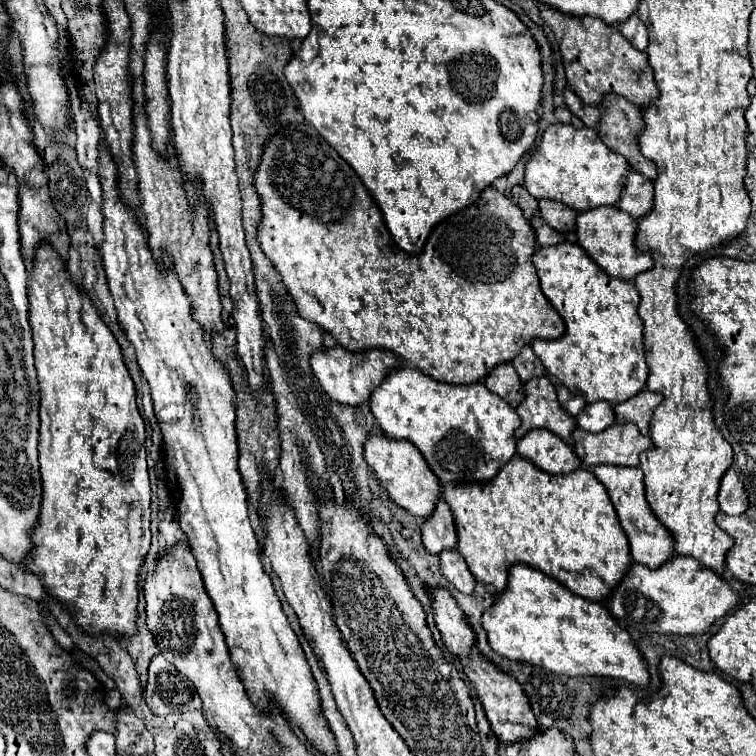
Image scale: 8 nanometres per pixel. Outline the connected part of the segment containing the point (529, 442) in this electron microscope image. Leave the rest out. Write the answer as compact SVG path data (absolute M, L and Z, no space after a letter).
M533 430L517 442L517 454L531 460L547 474L571 474L579 468L579 458L569 444L549 430Z

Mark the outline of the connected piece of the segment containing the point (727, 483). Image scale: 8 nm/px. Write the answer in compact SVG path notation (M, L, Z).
M729 468L721 480L719 506L721 506L721 512L725 512L727 516L741 516L741 514L745 514L745 510L749 506L747 496L743 492L743 484L737 478L733 468Z

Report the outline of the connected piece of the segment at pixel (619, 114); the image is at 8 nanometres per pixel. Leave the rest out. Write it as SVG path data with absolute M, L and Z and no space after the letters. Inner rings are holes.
M605 96L601 106L601 122L597 132L601 140L615 152L623 154L629 160L631 170L647 176L649 180L657 178L657 166L653 160L645 158L637 146L637 134L645 128L641 112L621 96Z

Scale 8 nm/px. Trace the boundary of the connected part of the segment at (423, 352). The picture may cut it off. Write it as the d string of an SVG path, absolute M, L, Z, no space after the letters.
M289 124L287 128L283 128L279 134L275 134L267 142L267 148L261 158L261 166L257 168L257 174L255 174L255 186L257 186L257 192L261 194L261 204L263 204L263 222L259 226L261 250L265 252L265 256L269 260L273 260L275 268L279 270L289 294L297 302L299 314L305 320L319 324L325 332L329 332L339 342L339 346L343 346L349 352L385 348L385 350L391 350L397 356L401 356L407 366L417 368L423 374L431 376L439 382L473 384L473 382L481 382L489 374L489 370L493 370L497 364L513 362L513 358L521 352L521 348L525 344L533 342L533 338L555 340L555 338L561 338L565 332L563 318L557 314L557 310L549 304L549 300L545 298L545 294L539 288L537 270L531 260L533 252L535 252L535 230L531 228L531 222L523 216L521 208L509 196L497 192L493 186L489 186L481 194L479 204L473 204L473 206L449 216L447 220L443 220L431 232L431 236L425 244L425 250L419 256L405 254L393 242L393 238L383 222L381 210L379 210L379 206L375 206L375 200L369 194L369 190L359 182L359 176L353 170L349 170L347 162L315 132L313 126L309 126L309 132L307 132L307 124Z

